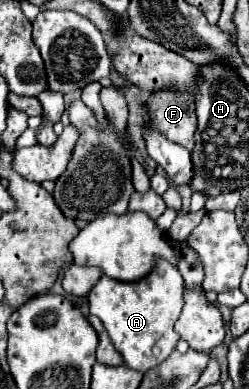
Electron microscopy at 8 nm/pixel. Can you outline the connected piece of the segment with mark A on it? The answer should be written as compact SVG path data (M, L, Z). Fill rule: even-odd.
M161 263L157 269L147 273L139 281L115 281L107 275L103 275L97 285L89 291L89 309L93 315L97 315L115 349L123 355L125 365L131 369L137 369L141 373L157 367L161 361L165 361L179 341L179 335L175 333L173 325L179 317L179 311L183 307L183 277L171 263Z

